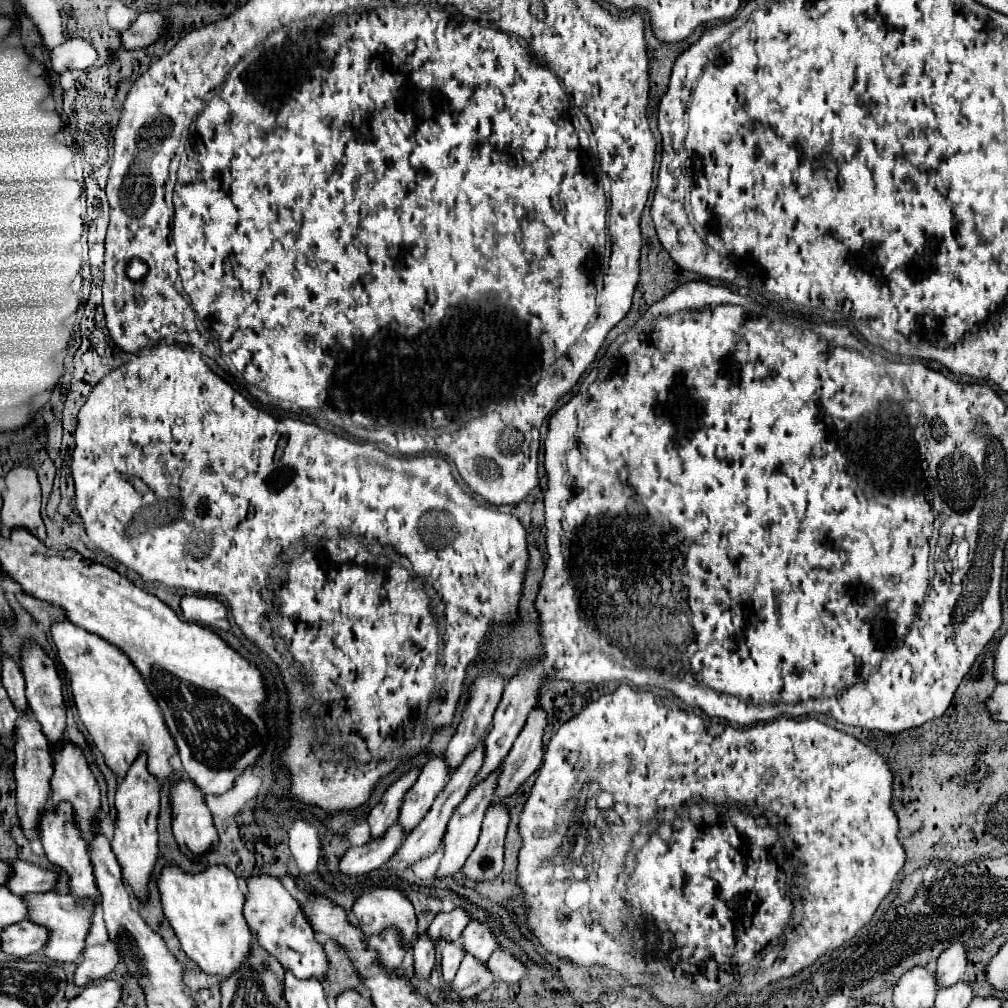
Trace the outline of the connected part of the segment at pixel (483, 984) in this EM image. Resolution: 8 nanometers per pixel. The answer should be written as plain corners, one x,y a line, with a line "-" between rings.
465,956
461,960
455,980
451,982
451,988
453,992
457,992
457,1000
467,1002
467,1000
473,1000
485,988
489,988
491,984
493,984
493,978
489,976
489,972
485,972
483,964
477,964
473,956

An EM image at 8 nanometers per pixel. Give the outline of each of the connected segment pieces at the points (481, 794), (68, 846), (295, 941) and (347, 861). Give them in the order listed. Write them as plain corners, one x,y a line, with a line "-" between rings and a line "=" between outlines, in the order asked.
493,772
493,776
489,776
489,780
485,780
485,784
477,784
477,788
471,788
471,792
465,796
465,800
455,808
455,812
447,824
447,832
443,836
443,858
441,858
439,868
435,872
437,878
453,876
455,872
459,872
463,868
467,856
475,848
483,816
485,816
485,812
491,804
491,798
493,798
493,784
497,784
497,772
=
61,804
61,808
47,808
43,818
41,818
41,842
45,848
45,856
51,864
55,864
57,868
65,870
69,876
69,890
71,894
79,900
79,898
89,898
93,902
93,906
99,906
99,890
95,884
95,876
93,876
93,866
89,860
89,852
87,852
87,844
81,840
81,836
77,836
77,828
73,828
73,810
69,808
69,804
=
259,876
247,880
249,894
243,908
245,922
249,930
257,936
259,946
277,958
285,970
289,970
297,978
317,978
325,980
329,970
329,960
323,946
315,938
315,930
305,918
299,902
287,892
281,880
271,876
=
395,824
385,832
383,838
371,840
369,844
359,848
347,848
339,860
339,872
347,878
357,878
371,870
377,870
397,852
401,840
403,840
403,832

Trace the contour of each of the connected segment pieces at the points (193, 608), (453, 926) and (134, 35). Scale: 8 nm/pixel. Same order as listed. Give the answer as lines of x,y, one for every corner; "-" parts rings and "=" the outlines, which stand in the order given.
183,596
181,598
181,612
187,622
201,624
207,628
221,628
229,630
227,624
227,610
225,606
215,598
203,598
203,596
=
455,908
451,912
441,912
435,916
435,920
431,922
427,934
431,940
449,940
449,942
457,942
461,938
463,928
469,924
469,916
463,908
=
143,12
137,20
121,32
121,44
127,50
139,50
153,44
165,30
165,18
159,12

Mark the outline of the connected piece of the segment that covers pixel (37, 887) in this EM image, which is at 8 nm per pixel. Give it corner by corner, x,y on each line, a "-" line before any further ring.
19,858
7,862
11,870
11,876
7,880
7,888
15,896
23,896
29,892
49,892
55,886
55,872
53,870
43,870
35,864
23,862

